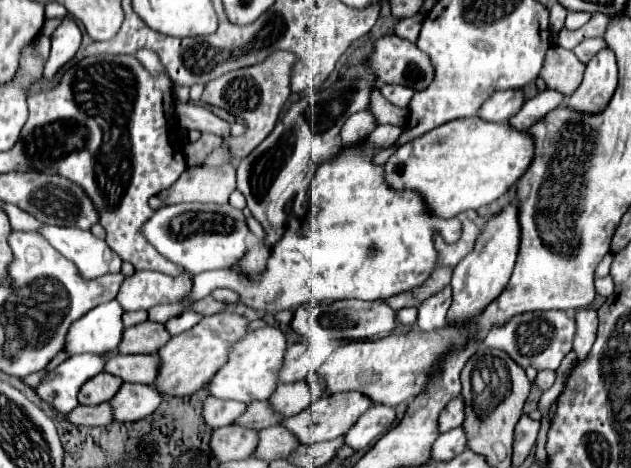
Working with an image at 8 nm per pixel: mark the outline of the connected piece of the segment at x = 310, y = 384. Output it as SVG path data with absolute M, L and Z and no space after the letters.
M302 379L300 383L280 385L270 397L270 403L278 413L292 417L304 411L318 397L322 397L322 383L318 383L318 379Z

